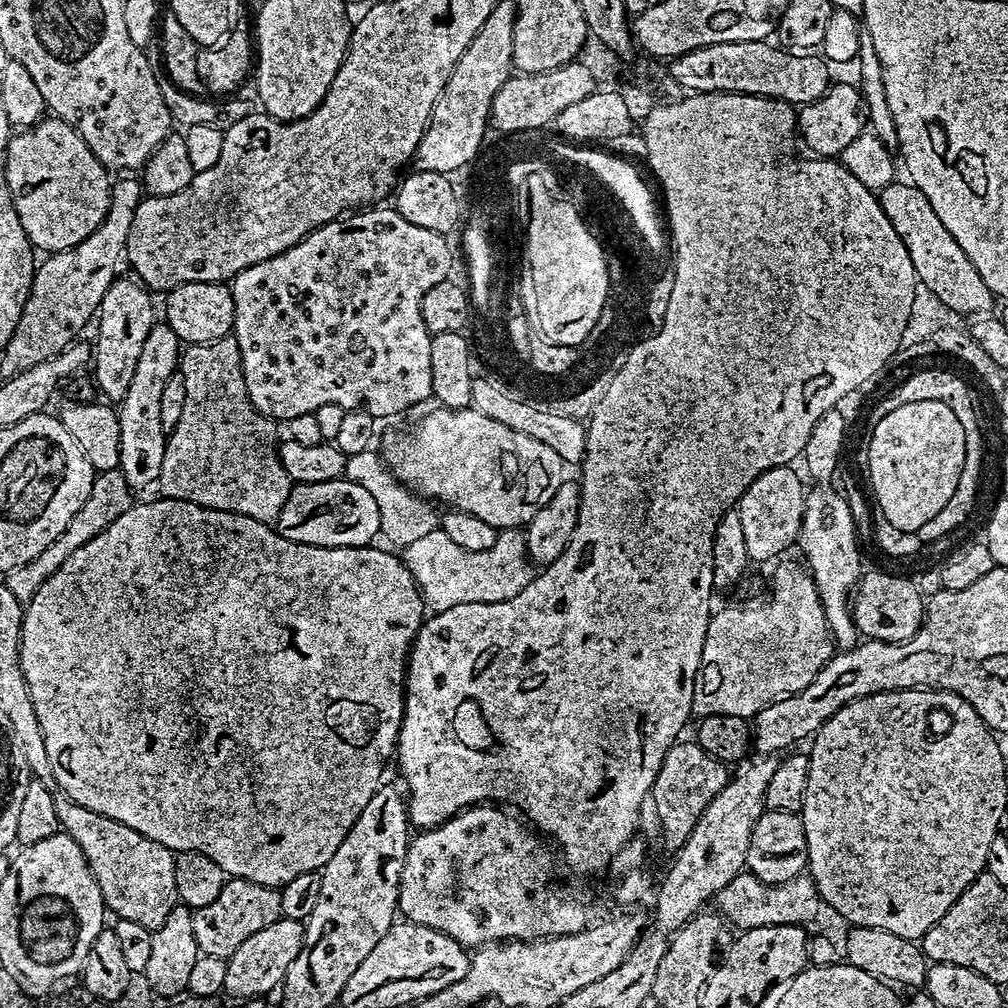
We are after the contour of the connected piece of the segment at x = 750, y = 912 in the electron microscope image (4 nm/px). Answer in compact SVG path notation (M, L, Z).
M745 870L737 874L726 886L722 886L722 890L714 897L714 908L731 927L733 924L736 930L747 930L749 928L757 928L758 926L811 925L811 920L819 914L820 908L822 909L822 901L811 875L801 874L790 878L790 882L767 884L759 880L757 876L753 876L751 872Z

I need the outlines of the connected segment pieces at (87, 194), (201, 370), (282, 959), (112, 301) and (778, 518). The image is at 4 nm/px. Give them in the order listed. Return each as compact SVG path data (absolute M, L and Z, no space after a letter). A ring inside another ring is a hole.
M45 118L27 130L17 131L8 141L6 176L14 210L18 210L18 222L22 222L22 230L26 230L33 249L41 248L41 253L71 252L98 230L108 213L112 193L109 169L94 158L90 146L65 120Z
M223 336L212 344L194 344L183 349L178 372L180 376L188 372L187 380L182 383L184 397L192 400L192 404L188 404L188 412L180 412L180 421L167 433L164 469L160 472L159 483L164 484L163 495L169 500L185 500L203 508L237 512L271 525L279 518L294 482L286 474L277 449L275 452L268 445L269 421L255 412L248 401L244 375L240 369L240 351L228 344L231 338ZM204 396L220 396L220 400L212 400L212 404L204 408Z
M281 918L275 920L270 926L266 926L265 929L258 930L258 934L250 934L250 938L246 938L246 942L242 942L242 946L238 946L238 950L234 950L234 954L227 957L228 965L226 966L224 992L227 995L232 995L237 1002L267 997L267 992L272 992L275 988L277 991L283 985L286 974L290 970L294 958L298 958L303 945L304 924L298 920Z
M117 275L116 280L106 290L100 303L94 343L94 369L96 368L96 388L107 403L116 406L126 398L130 382L134 379L134 370L138 370L138 358L142 355L142 346L146 334L158 323L158 308L152 305L153 293L131 275Z
M792 466L771 468L744 491L738 502L738 511L742 518L742 534L746 534L749 561L772 559L775 561L785 555L783 552L791 544L793 547L799 541L806 495L804 496L804 484L794 469Z

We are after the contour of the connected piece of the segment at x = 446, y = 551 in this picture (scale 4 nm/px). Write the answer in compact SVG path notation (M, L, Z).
M520 528L503 529L490 550L462 550L462 546L450 542L443 530L437 530L406 549L406 563L414 582L420 587L425 605L433 613L466 602L506 602L506 598L522 594L534 575L528 541Z

